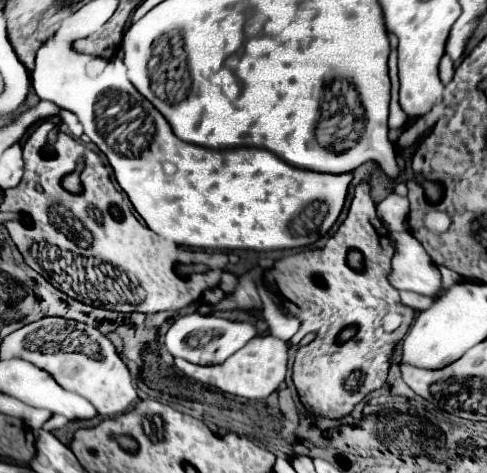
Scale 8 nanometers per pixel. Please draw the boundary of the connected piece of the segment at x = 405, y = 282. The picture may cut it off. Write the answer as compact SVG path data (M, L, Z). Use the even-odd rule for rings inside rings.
M408 230L392 234L390 240L394 246L390 284L398 290L436 296L442 288L442 276L422 244Z

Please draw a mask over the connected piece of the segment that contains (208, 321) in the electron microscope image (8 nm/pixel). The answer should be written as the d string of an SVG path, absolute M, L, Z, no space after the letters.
M198 312L178 318L166 334L166 348L172 356L184 358L192 364L222 364L228 356L240 350L250 338L256 336L256 328L250 322L232 322L218 316L202 316Z

